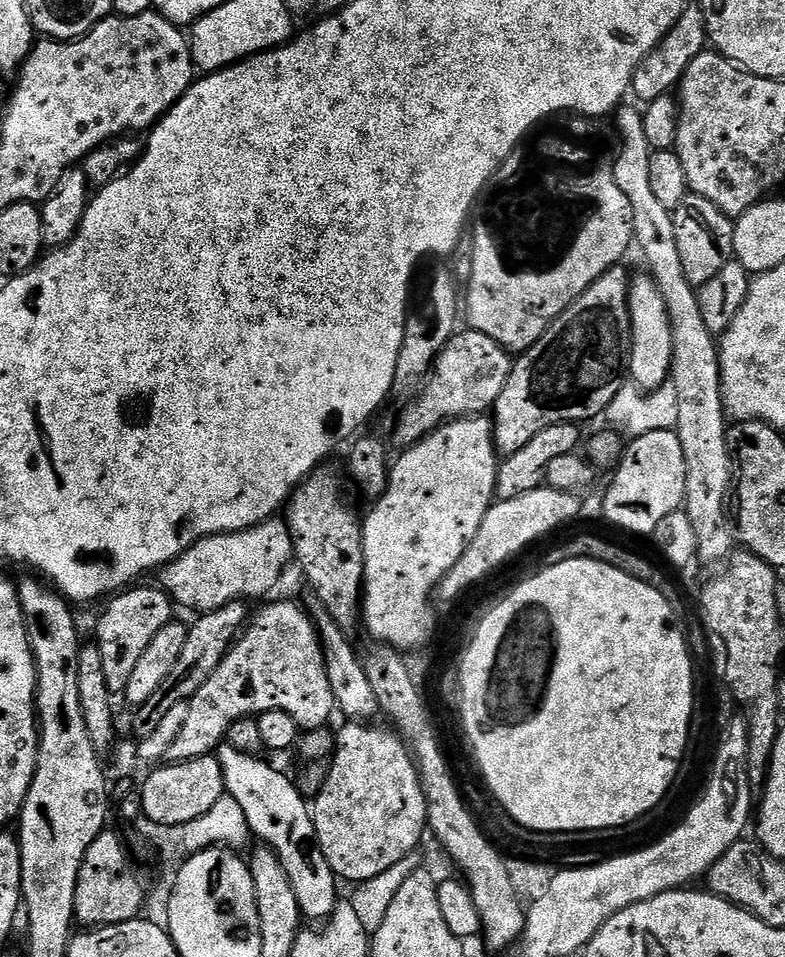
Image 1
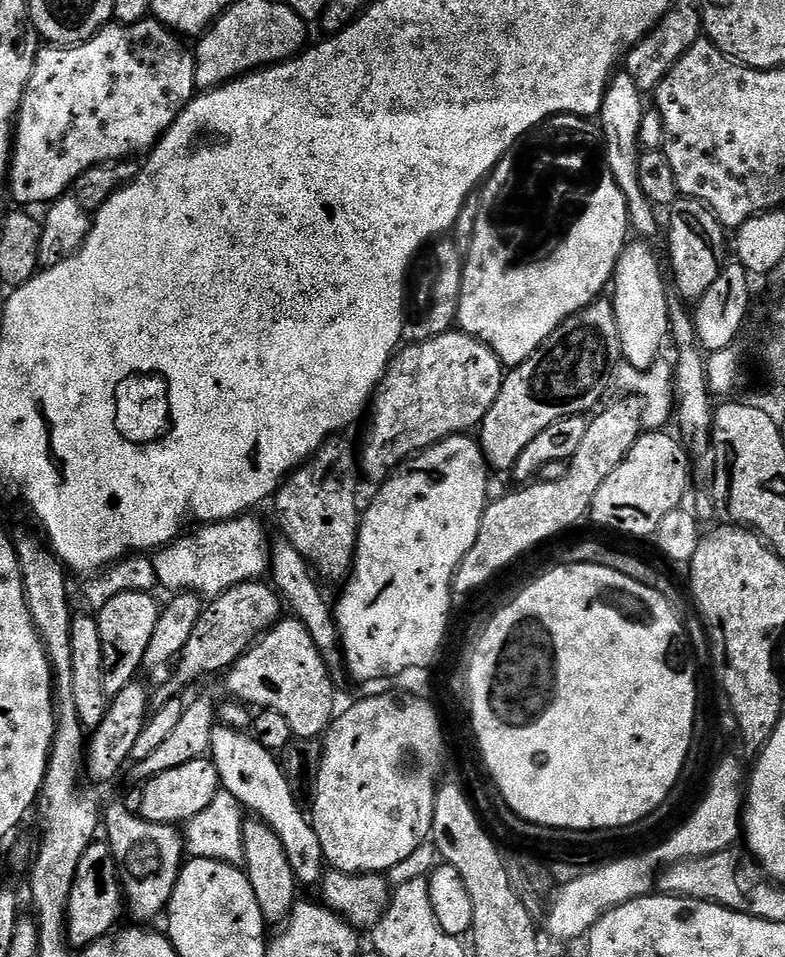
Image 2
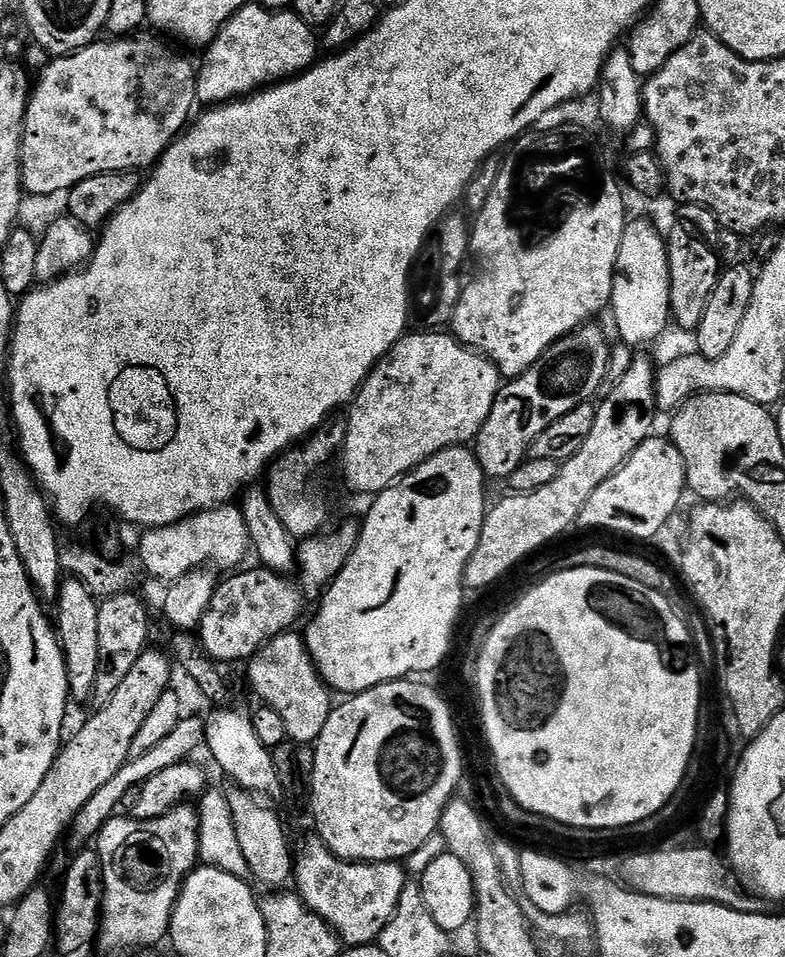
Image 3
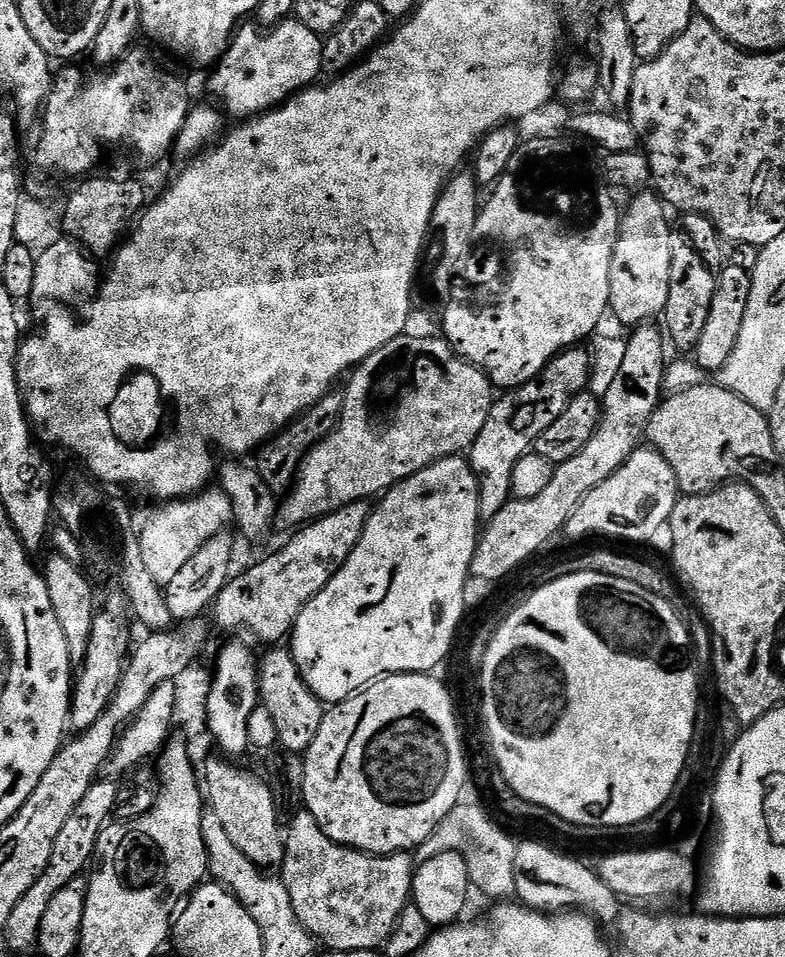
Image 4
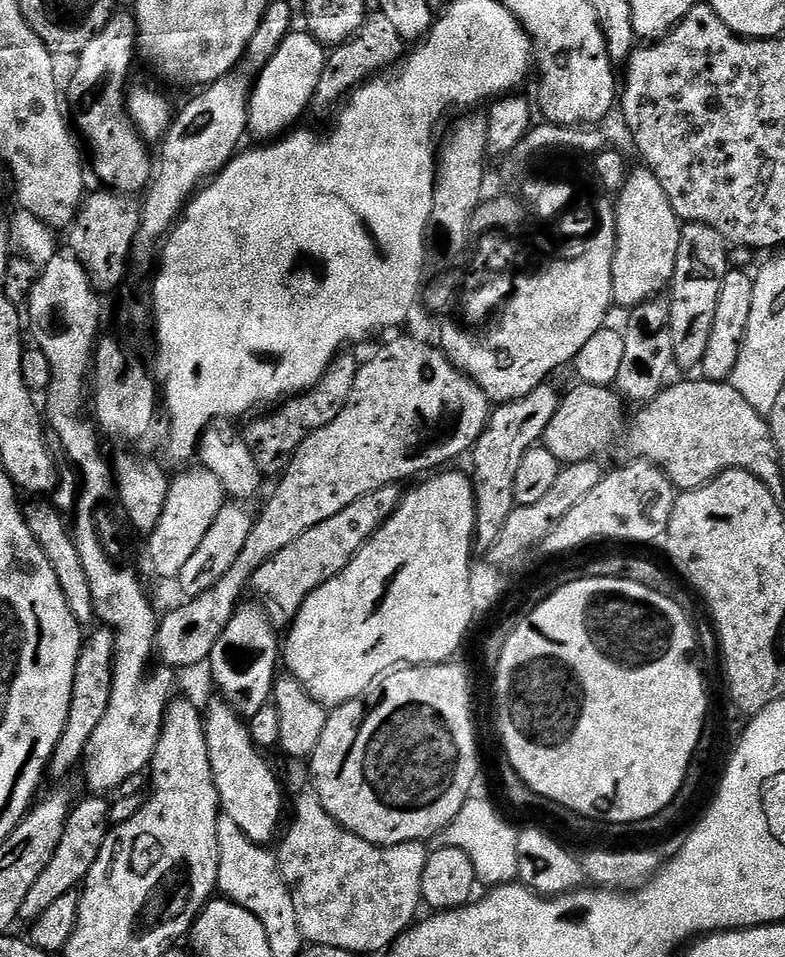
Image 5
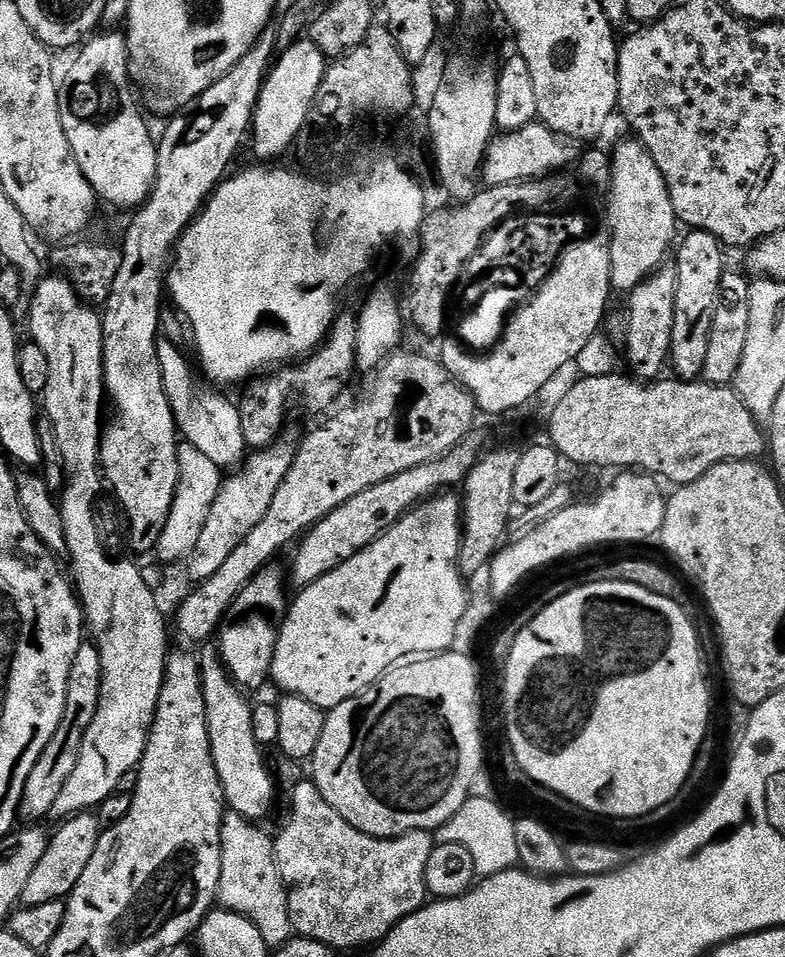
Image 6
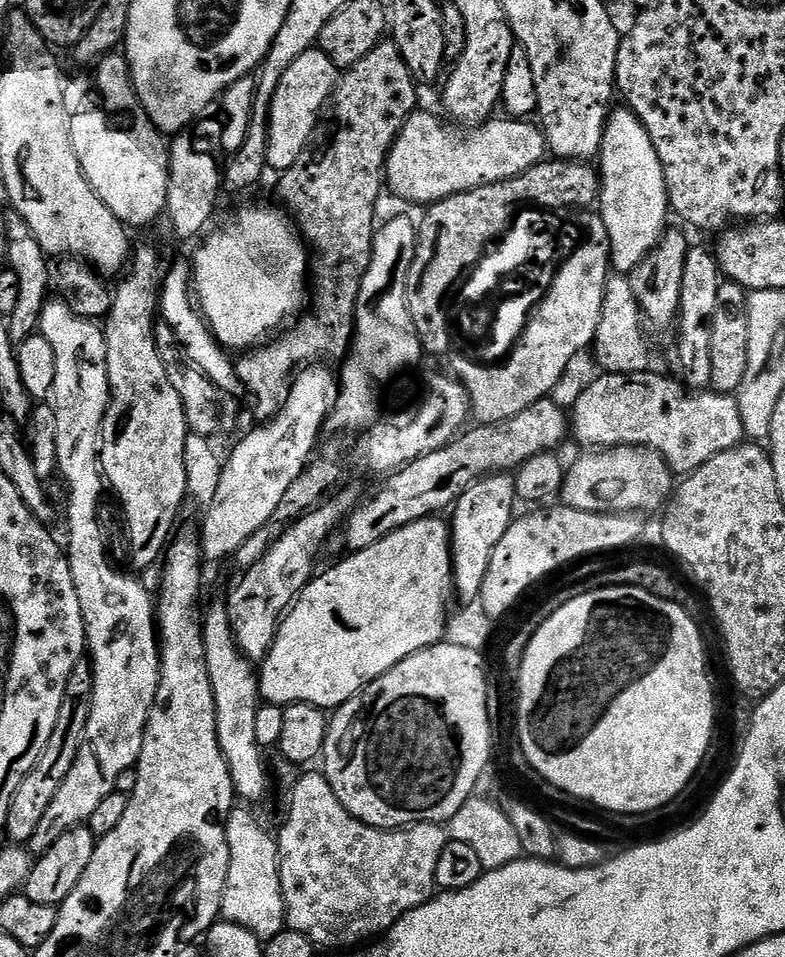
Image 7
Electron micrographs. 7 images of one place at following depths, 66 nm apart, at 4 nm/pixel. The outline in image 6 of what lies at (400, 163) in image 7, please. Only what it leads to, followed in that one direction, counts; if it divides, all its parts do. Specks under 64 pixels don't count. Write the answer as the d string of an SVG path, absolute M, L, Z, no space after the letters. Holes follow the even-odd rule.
M535 123L522 126L522 130L500 132L492 137L491 144L484 156L482 180L488 186L506 186L507 184L523 184L549 174L559 173L567 169L567 164L575 165L586 151L579 140L571 140L565 136L557 136L545 124Z

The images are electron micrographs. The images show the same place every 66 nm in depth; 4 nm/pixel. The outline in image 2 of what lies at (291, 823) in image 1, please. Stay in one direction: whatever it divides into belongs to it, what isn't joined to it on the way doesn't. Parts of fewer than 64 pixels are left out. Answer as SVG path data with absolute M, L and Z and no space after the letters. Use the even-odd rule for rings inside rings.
M223 726L213 727L210 759L220 775L221 789L232 794L242 809L252 811L249 813L255 819L263 820L270 826L270 830L274 830L274 834L278 834L278 838L282 838L282 850L286 850L286 858L290 858L290 866L294 870L297 881L301 885L319 885L326 871L322 842L318 842L318 834L312 828L311 819L306 815L305 809L304 812L300 809L303 808L301 801L297 800L296 795L292 792L292 785L288 783L285 769L281 767L281 761L273 753L266 751L256 741L255 736Z

